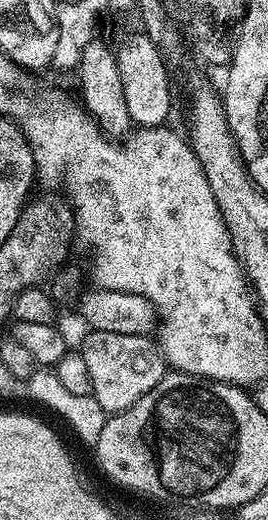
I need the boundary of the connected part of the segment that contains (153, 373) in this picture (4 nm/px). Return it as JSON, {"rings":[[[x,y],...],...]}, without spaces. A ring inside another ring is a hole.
{"rings":[[[91,330],[81,346],[85,356],[85,365],[89,367],[89,376],[93,379],[93,396],[101,404],[103,413],[110,416],[129,409],[141,396],[145,396],[168,373],[169,363],[163,356],[160,343],[151,336],[121,336],[121,332],[101,332]]]}

